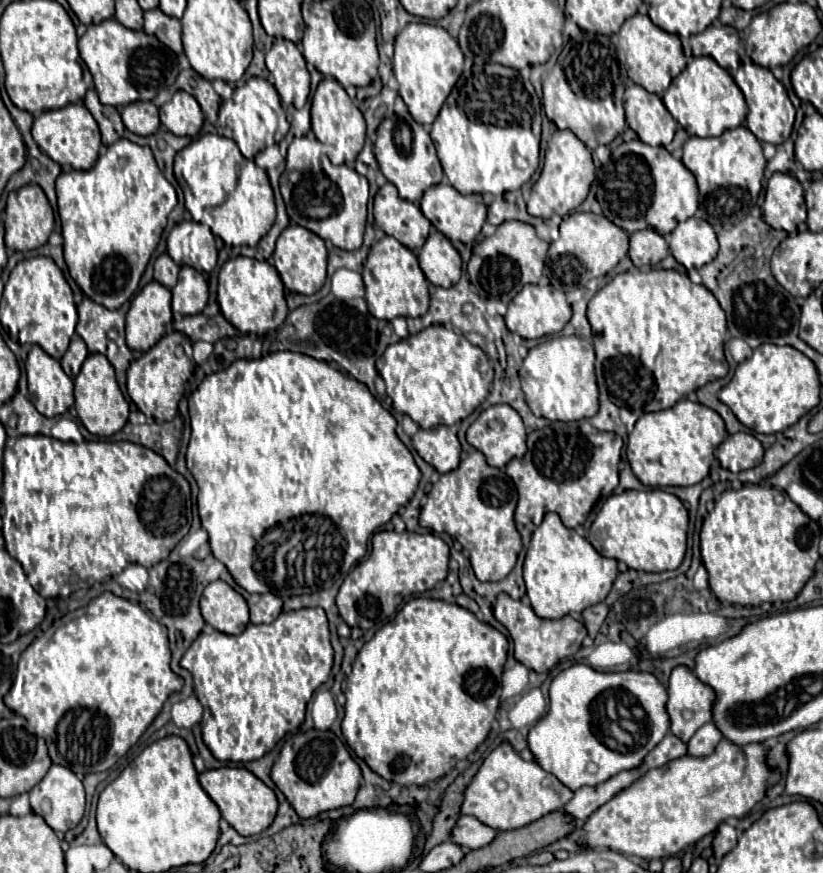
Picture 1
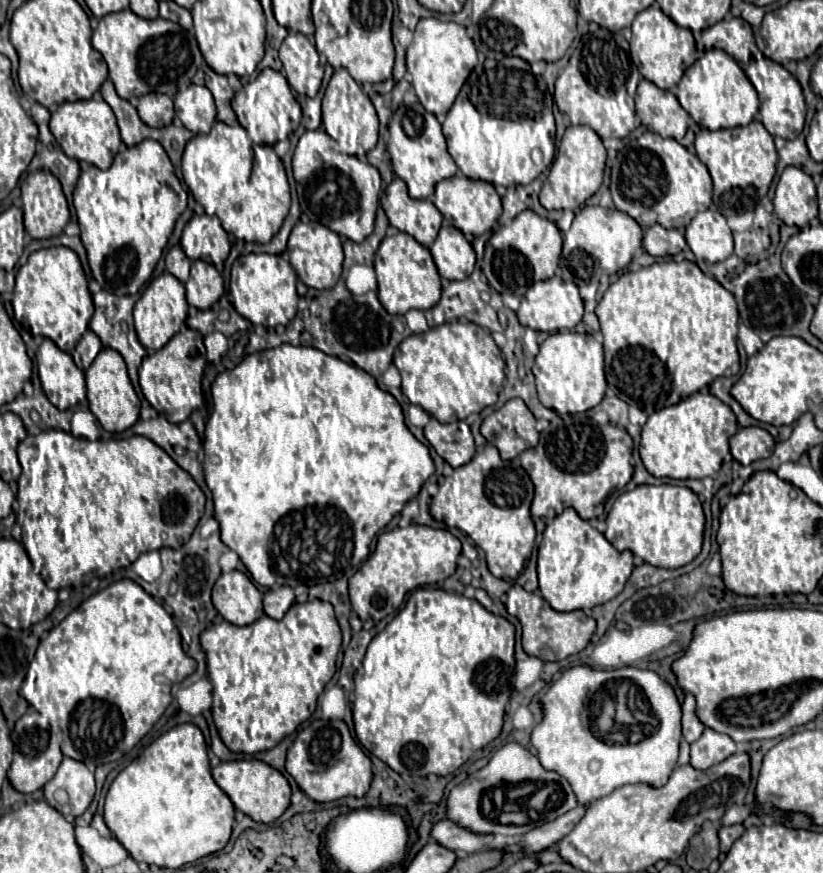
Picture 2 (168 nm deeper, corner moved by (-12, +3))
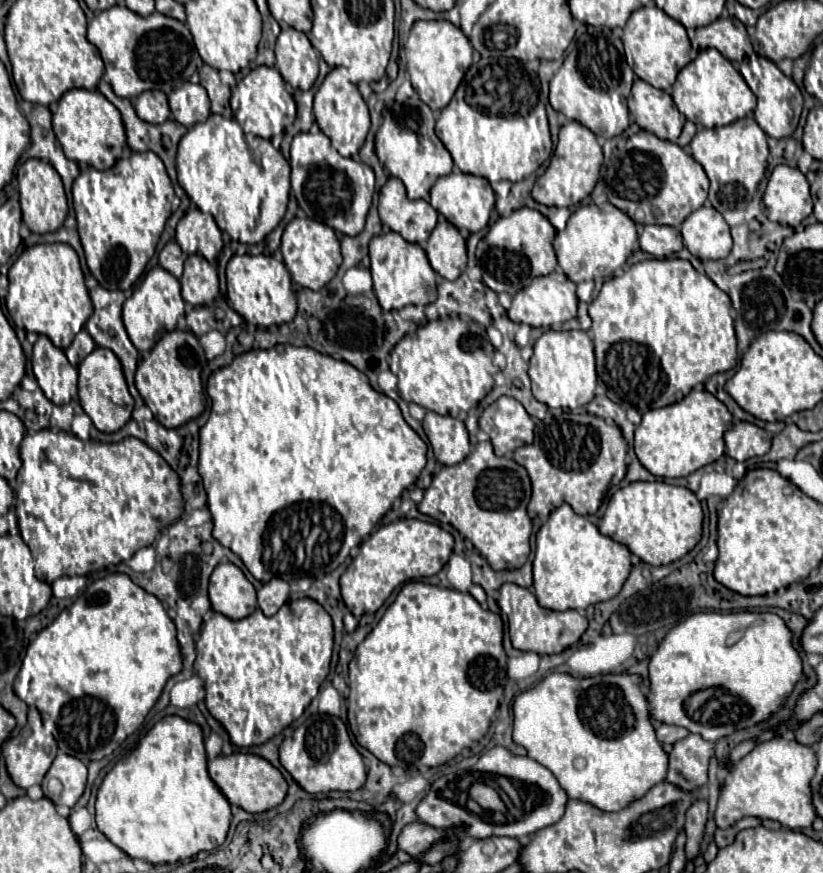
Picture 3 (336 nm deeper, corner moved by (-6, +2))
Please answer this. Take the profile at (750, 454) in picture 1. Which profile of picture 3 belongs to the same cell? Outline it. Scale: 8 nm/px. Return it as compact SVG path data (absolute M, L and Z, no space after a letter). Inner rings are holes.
M739 421L725 433L725 447L729 457L737 461L747 461L757 455L765 455L771 447L771 433L765 429Z

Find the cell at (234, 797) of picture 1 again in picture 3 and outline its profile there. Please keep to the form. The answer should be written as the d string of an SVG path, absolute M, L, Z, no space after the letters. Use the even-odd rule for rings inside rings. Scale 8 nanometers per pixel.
M231 753L231 755L219 755L213 761L209 761L209 775L217 783L217 787L223 791L223 795L229 799L229 803L249 811L249 813L263 813L267 809L277 807L287 793L287 781L283 773L273 767L267 759L253 755L253 753Z

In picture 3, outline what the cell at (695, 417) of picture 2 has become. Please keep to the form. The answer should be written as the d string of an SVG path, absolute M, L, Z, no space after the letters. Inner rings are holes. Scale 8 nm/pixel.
M691 391L679 403L663 409L651 409L643 415L643 421L634 433L634 451L643 463L657 477L685 477L725 453L723 433L731 427L731 413L727 407L707 391Z

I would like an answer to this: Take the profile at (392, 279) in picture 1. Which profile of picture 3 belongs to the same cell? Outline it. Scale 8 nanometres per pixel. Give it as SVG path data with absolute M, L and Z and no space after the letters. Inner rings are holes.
M383 233L369 243L371 257L371 275L375 295L385 307L385 311L401 309L405 305L429 305L437 299L437 273L429 265L425 251L417 243L405 241L397 233Z

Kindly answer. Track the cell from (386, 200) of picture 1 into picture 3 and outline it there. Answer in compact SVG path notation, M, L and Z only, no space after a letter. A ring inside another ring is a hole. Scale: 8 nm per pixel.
M389 177L379 191L379 217L403 239L419 245L429 239L437 225L437 211L423 199L411 201L397 177Z

